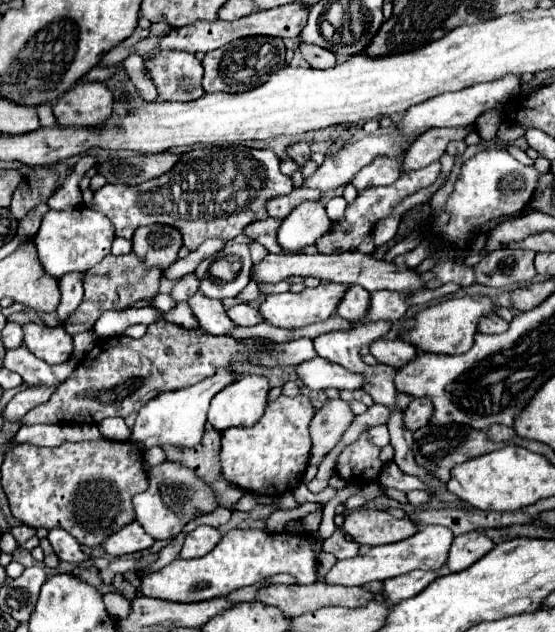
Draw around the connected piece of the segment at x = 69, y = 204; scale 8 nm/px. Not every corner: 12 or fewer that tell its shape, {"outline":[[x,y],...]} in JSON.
{"outline":[[83,156],[71,176],[55,190],[47,206],[51,210],[73,210],[83,204],[79,182],[93,166]]}

